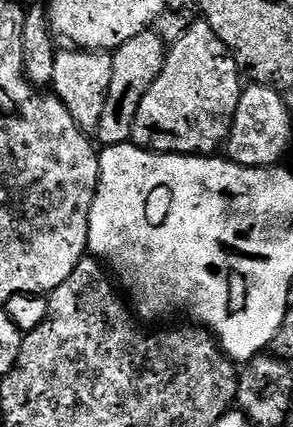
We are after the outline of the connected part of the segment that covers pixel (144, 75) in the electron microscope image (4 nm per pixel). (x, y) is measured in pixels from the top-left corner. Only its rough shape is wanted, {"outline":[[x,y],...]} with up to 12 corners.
{"outline":[[153,31],[111,53],[94,129],[101,145],[127,144],[136,110],[164,65]]}

